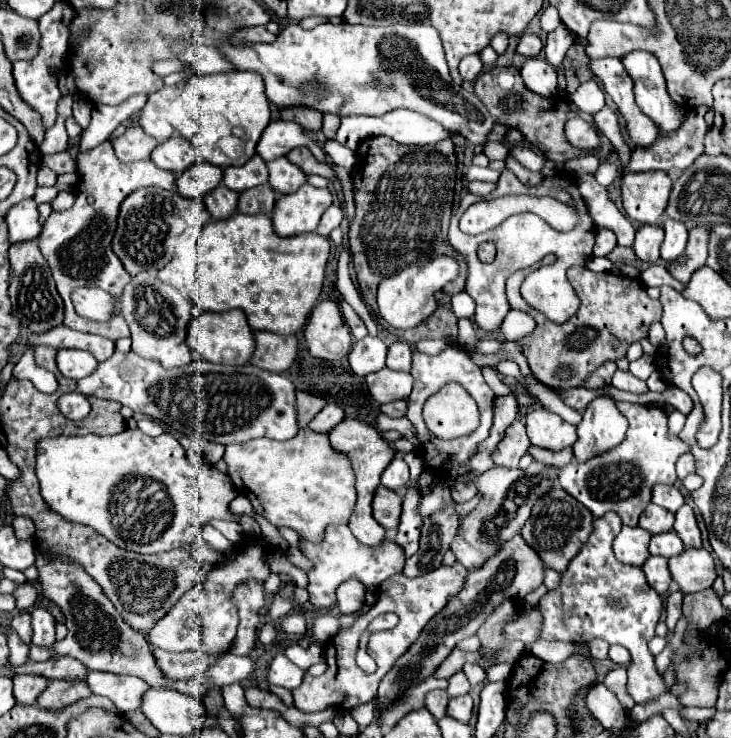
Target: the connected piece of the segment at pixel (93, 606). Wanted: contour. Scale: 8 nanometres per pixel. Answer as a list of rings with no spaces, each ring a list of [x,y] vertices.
[[[37,549],[35,555],[37,555],[35,565],[39,569],[39,583],[43,587],[43,595],[61,607],[61,611],[67,617],[65,625],[69,633],[63,641],[57,641],[52,648],[29,644],[29,660],[46,661],[56,652],[58,655],[71,655],[79,659],[87,669],[137,675],[151,687],[167,687],[171,683],[169,679],[165,679],[163,671],[159,669],[145,635],[133,629],[121,617],[121,613],[113,607],[113,603],[103,595],[101,587],[89,575],[85,575],[81,567],[69,565],[59,557],[47,557]]]

